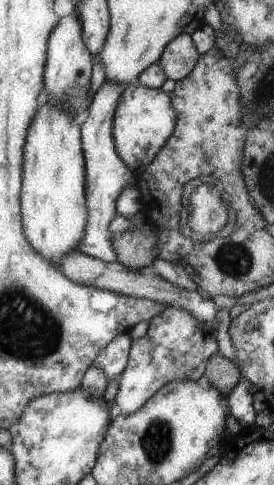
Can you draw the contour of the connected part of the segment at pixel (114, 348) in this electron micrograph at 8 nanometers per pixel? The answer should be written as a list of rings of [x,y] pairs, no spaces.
[[[128,333],[120,334],[115,337],[111,344],[103,347],[102,353],[91,361],[91,365],[97,365],[103,369],[107,383],[115,379],[117,375],[122,374],[129,364],[130,346],[133,344],[133,339]]]

